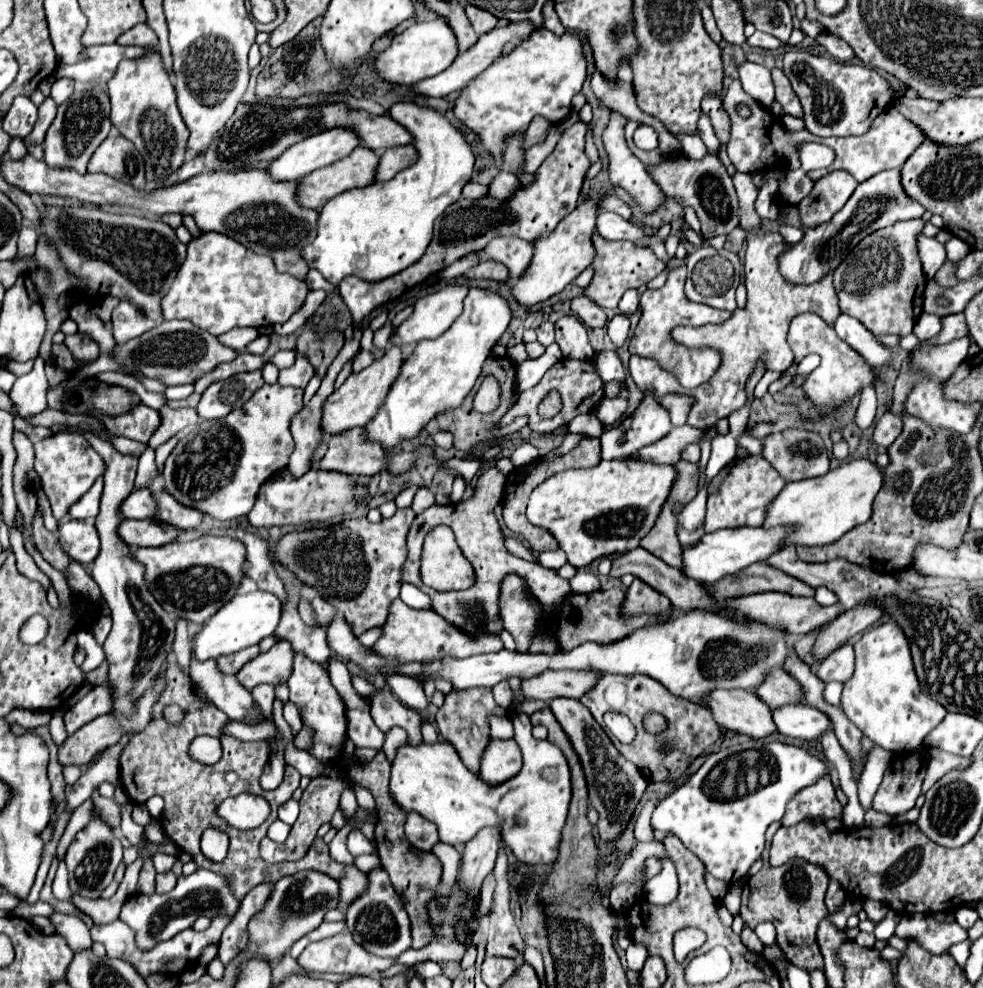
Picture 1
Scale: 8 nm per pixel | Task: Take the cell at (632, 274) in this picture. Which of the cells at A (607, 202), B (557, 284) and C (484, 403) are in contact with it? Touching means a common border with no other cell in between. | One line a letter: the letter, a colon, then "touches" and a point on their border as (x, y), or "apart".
A: apart
B: touches (592, 248)
C: apart

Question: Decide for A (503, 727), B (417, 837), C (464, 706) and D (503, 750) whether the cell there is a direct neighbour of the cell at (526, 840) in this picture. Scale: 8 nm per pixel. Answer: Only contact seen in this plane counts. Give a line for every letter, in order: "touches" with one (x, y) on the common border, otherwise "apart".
A: touches (513, 726)
B: touches (427, 820)
C: touches (459, 756)
D: touches (512, 776)

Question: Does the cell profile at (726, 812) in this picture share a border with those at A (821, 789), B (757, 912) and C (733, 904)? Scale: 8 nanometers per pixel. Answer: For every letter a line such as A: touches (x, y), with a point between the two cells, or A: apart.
A: touches (799, 790)
B: touches (764, 837)
C: touches (738, 882)

